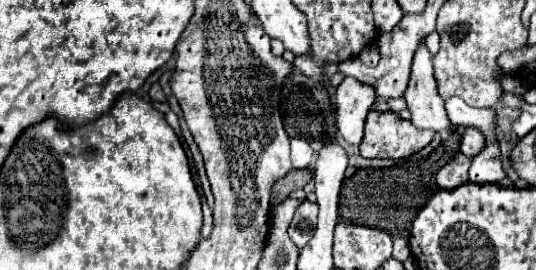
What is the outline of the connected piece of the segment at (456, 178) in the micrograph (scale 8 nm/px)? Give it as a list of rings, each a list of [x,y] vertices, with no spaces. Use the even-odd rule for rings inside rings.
[[[465,159],[463,163],[461,161],[449,161],[445,163],[437,175],[435,175],[435,183],[441,187],[441,189],[453,189],[453,187],[459,187],[463,183],[467,183],[467,169],[469,169],[469,161]]]

